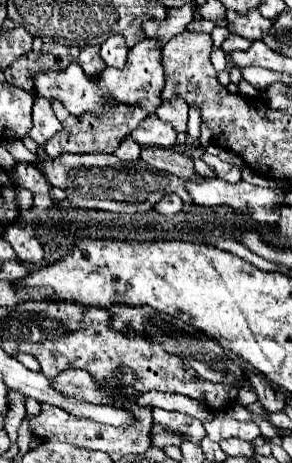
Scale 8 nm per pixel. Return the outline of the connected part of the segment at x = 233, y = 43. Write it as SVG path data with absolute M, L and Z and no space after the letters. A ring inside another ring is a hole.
M231 34L231 36L221 44L221 50L223 50L225 54L235 52L235 50L249 50L251 44L253 44L253 40L245 40L245 38L237 36L237 34Z

